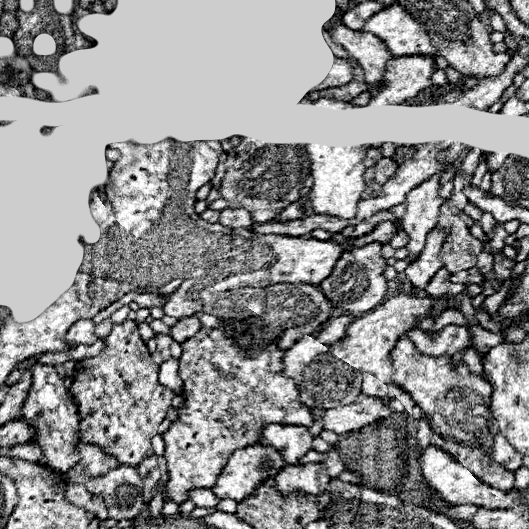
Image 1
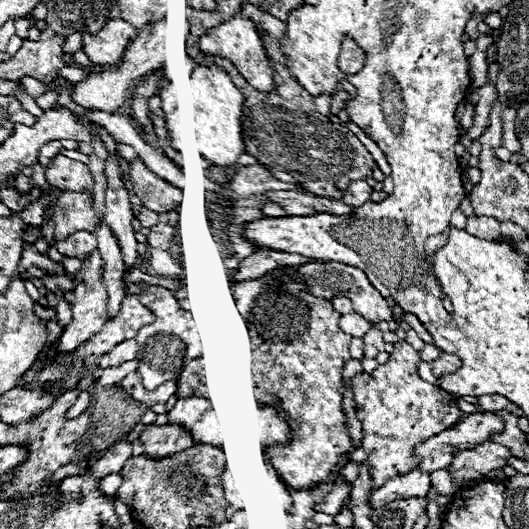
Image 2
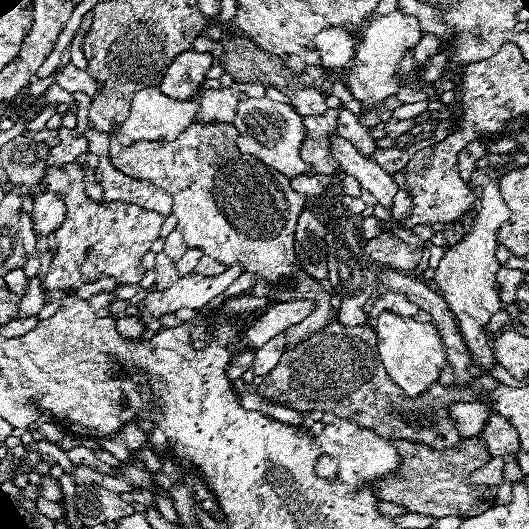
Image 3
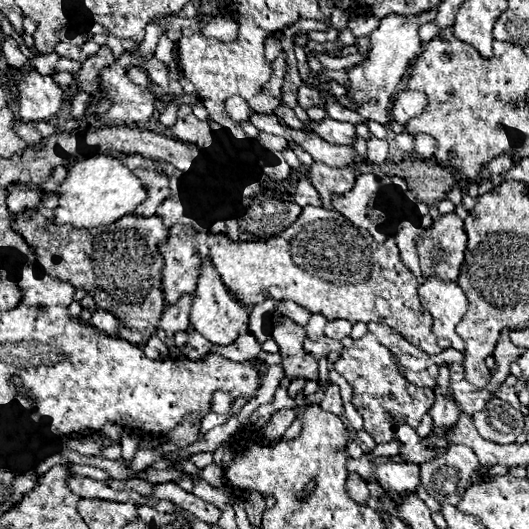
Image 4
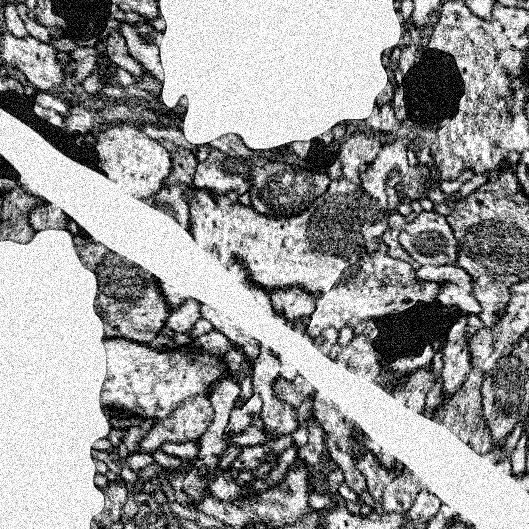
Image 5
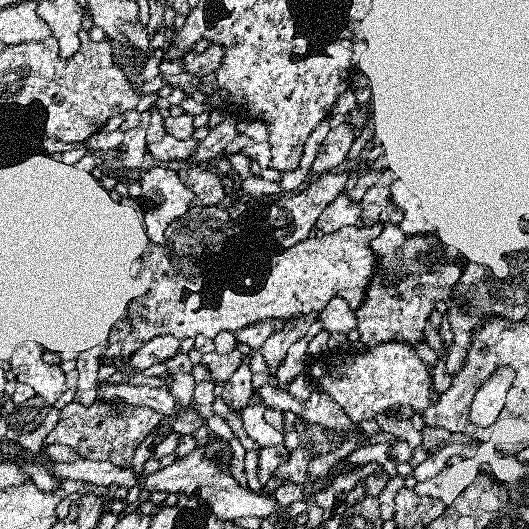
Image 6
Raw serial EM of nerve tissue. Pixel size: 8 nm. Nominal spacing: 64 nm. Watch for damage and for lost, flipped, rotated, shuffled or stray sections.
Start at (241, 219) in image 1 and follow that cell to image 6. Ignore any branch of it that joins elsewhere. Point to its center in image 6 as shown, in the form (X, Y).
(337, 317)

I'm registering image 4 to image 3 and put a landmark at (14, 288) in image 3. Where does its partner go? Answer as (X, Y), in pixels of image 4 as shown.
(398, 478)

